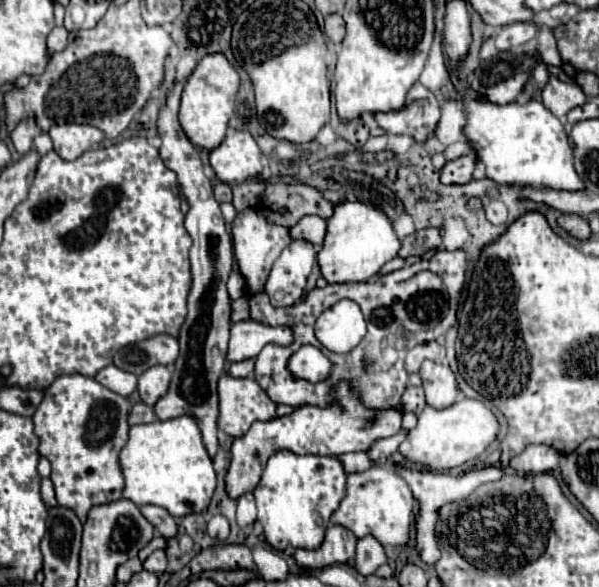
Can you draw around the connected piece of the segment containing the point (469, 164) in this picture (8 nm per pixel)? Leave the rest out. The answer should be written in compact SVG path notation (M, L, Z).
M459 156L455 160L449 160L441 168L441 182L443 184L467 184L473 178L473 156Z

